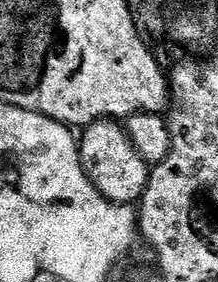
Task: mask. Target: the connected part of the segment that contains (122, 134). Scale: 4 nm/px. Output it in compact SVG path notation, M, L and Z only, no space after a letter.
M103 120L85 127L80 134L80 153L82 167L90 183L107 202L134 204L141 199L146 188L148 164L136 152L125 129L117 121Z

